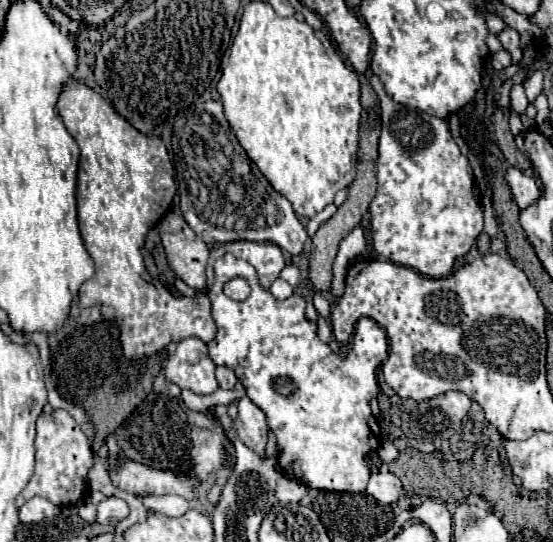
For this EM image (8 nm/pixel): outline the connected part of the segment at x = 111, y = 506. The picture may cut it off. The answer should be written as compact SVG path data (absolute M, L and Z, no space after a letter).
M109 497L109 499L101 501L97 507L97 523L101 523L101 525L107 525L107 523L117 525L127 515L129 515L129 505L117 497Z

